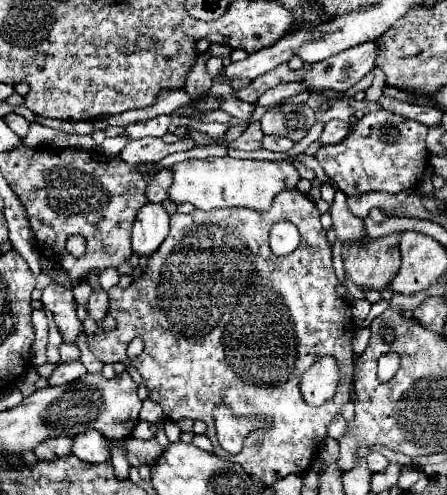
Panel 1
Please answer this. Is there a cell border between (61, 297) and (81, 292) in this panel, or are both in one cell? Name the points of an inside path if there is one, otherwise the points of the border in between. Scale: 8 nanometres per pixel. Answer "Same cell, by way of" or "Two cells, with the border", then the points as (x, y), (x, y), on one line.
Two cells, with the border (72, 287), (74, 297), (77, 301), (77, 316), (78, 319), (82, 322)

